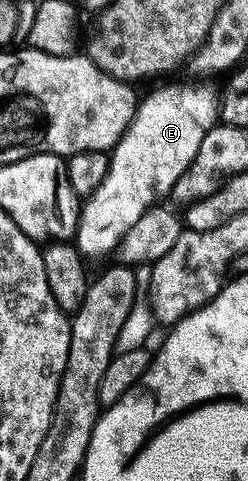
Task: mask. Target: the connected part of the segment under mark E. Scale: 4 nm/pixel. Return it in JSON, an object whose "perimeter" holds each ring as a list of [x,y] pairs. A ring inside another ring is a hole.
{"perimeter":[[[162,86],[139,101],[130,129],[123,134],[121,144],[113,147],[110,154],[110,170],[100,188],[85,199],[81,207],[76,245],[83,255],[106,254],[109,250],[111,253],[117,247],[123,232],[136,224],[136,220],[140,220],[146,210],[169,195],[176,180],[180,180],[180,176],[196,156],[200,140],[204,140],[210,127],[215,125],[219,114],[220,98],[218,94],[214,95],[210,86]]]}

